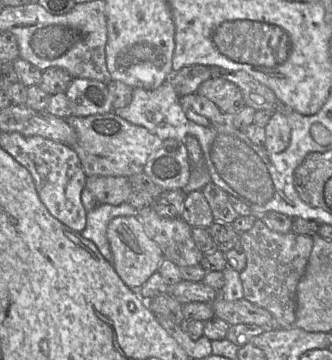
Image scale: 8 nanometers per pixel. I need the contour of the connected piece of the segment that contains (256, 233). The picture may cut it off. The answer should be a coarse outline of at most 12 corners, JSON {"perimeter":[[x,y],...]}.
{"perimeter":[[240,234],[243,297],[295,326],[312,236]]}

